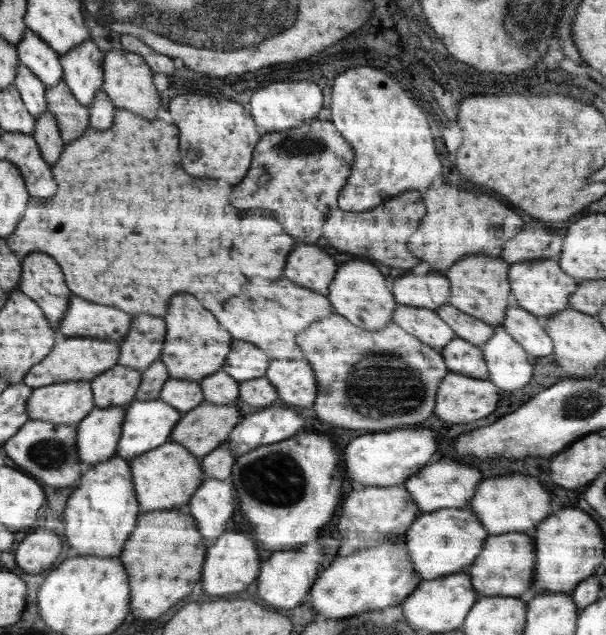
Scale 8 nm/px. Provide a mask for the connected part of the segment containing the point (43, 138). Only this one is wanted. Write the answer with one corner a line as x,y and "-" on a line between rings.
46,109
40,115
35,116
35,128
32,136
37,140
41,154
48,163
51,166
56,163
64,149
64,142
61,138
57,118
50,110

